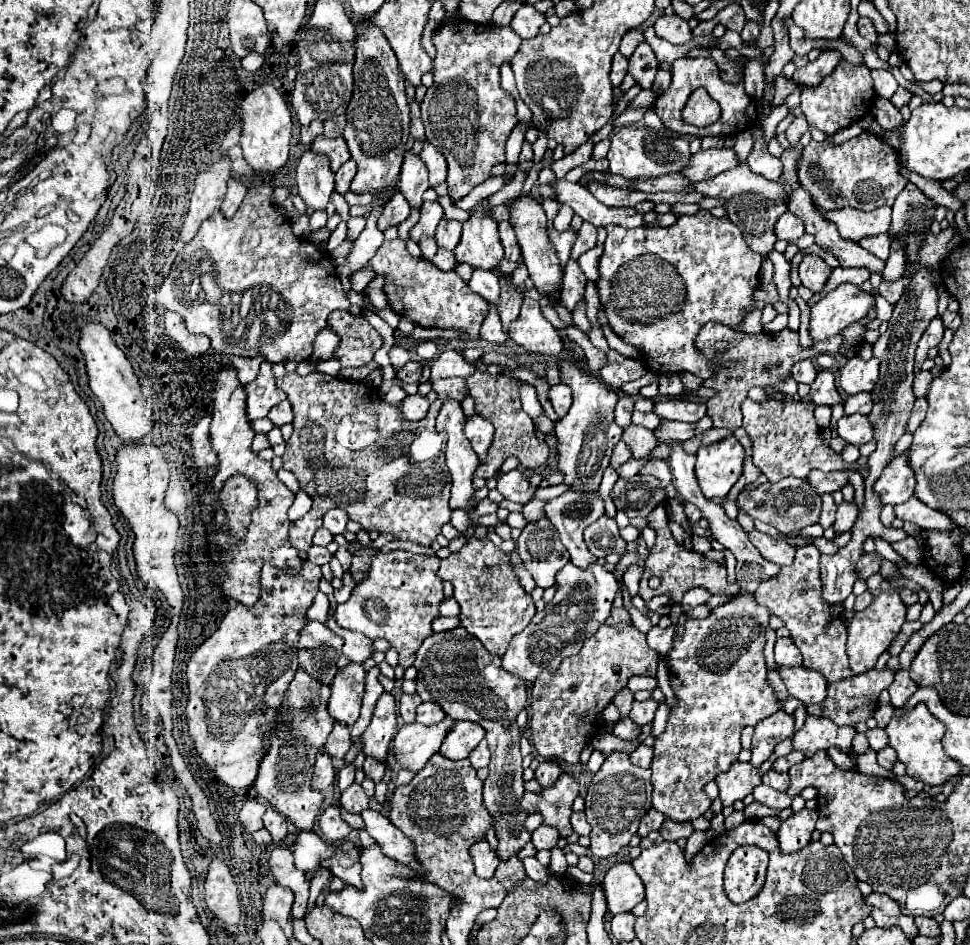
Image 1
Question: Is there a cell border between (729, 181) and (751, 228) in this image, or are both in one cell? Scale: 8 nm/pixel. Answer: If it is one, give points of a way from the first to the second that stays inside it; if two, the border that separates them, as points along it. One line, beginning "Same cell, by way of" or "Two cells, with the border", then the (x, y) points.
Two cells, with the border (728, 199), (736, 197), (740, 194), (752, 193), (762, 195), (764, 198), (769, 198), (770, 200), (783, 200), (784, 204), (787, 204)

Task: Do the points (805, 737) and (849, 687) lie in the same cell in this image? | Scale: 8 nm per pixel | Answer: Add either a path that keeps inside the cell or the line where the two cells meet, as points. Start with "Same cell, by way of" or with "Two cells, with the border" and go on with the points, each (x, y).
Two cells, with the border (809, 715), (829, 718), (838, 726), (854, 727)

